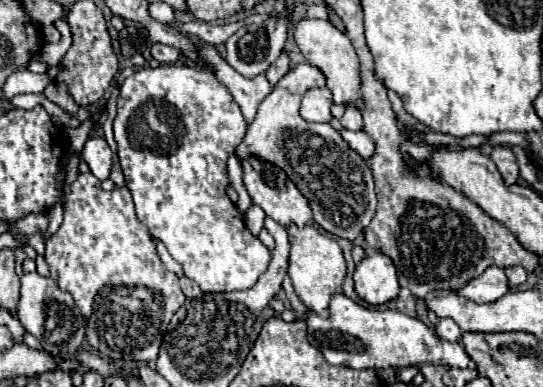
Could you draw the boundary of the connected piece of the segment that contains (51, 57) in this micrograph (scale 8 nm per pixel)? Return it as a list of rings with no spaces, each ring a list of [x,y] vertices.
[[[58,20],[58,22],[56,22],[56,28],[58,28],[60,34],[62,34],[60,42],[56,42],[56,44],[44,44],[42,54],[40,54],[42,60],[44,60],[48,66],[56,66],[56,64],[64,58],[66,50],[68,50],[70,44],[72,44],[72,34],[70,34],[68,24],[66,24],[64,20]]]

